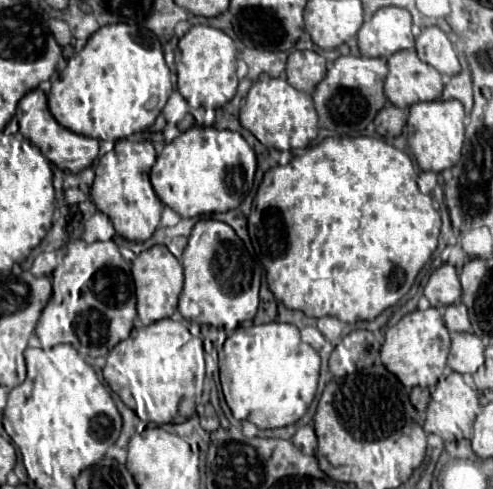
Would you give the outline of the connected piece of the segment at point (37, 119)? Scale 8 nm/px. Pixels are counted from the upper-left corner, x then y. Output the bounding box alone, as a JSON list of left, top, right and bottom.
[17,88,99,174]

